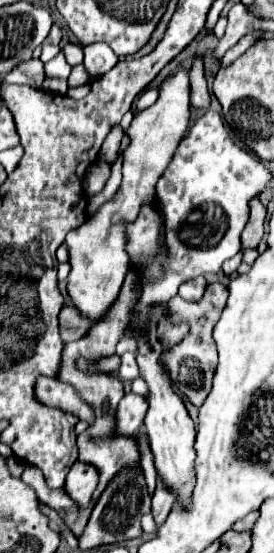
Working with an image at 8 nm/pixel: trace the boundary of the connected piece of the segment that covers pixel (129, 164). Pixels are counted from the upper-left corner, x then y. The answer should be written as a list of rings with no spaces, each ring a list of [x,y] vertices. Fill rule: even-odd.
[[[177,68],[175,74],[165,78],[159,86],[159,98],[153,106],[137,112],[131,128],[129,138],[131,144],[123,154],[123,182],[111,202],[103,204],[97,214],[93,214],[85,224],[71,230],[67,234],[67,248],[69,248],[69,282],[67,294],[71,296],[75,308],[89,320],[91,326],[107,314],[109,306],[115,304],[119,290],[123,286],[123,278],[127,274],[125,264],[129,266],[129,258],[123,250],[125,246],[125,230],[123,220],[135,220],[143,202],[155,198],[155,182],[161,178],[163,170],[171,162],[179,142],[185,138],[189,130],[189,116],[191,116],[191,102],[189,102],[189,68]]]

